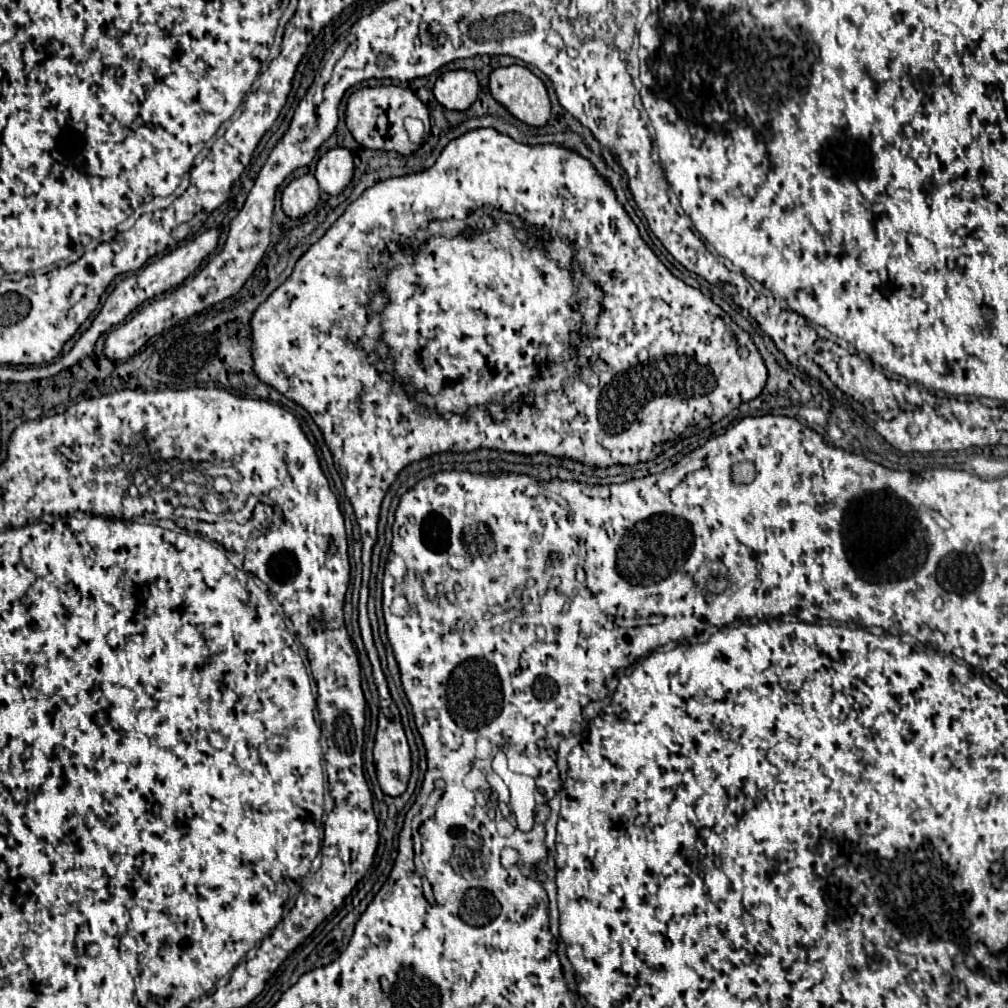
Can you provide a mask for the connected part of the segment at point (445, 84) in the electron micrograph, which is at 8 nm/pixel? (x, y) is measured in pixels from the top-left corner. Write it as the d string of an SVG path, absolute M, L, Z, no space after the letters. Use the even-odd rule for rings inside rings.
M448 70L434 86L436 100L448 110L466 110L478 96L478 78L470 70Z

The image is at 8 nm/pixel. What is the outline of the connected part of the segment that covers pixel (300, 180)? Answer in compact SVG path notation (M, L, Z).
M312 174L294 178L282 190L282 210L290 218L304 216L318 204L318 200L320 200L320 186Z

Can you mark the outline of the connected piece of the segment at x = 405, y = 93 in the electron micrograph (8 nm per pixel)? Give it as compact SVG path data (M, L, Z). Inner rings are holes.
M374 86L374 88L360 88L356 90L348 102L346 102L346 126L352 132L354 140L364 148L374 150L396 150L398 154L412 154L418 150L414 142L410 142L406 130L404 130L404 118L420 118L430 128L430 118L426 106L418 100L418 96L412 90L400 88L400 86Z

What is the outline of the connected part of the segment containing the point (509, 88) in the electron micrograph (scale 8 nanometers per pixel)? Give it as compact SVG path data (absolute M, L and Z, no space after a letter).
M502 66L492 70L490 74L490 94L494 96L494 100L498 100L502 106L506 106L510 110L510 114L514 114L518 120L532 124L532 126L544 126L550 118L550 100L548 100L548 92L544 82L530 72L526 66Z

